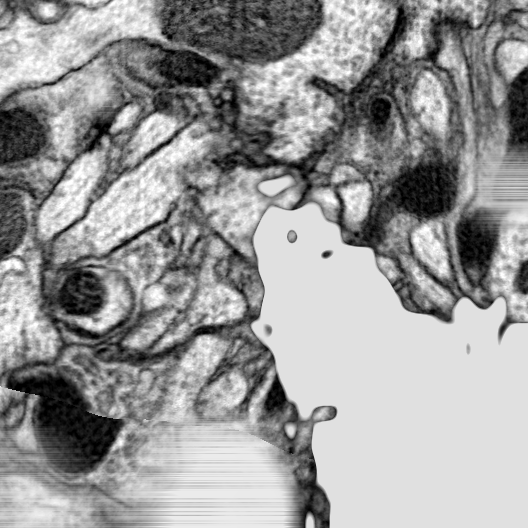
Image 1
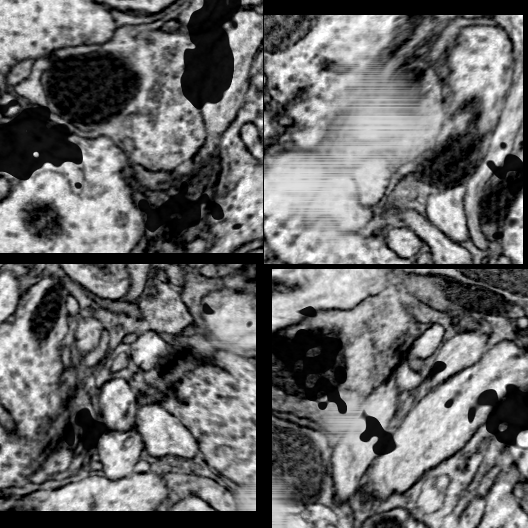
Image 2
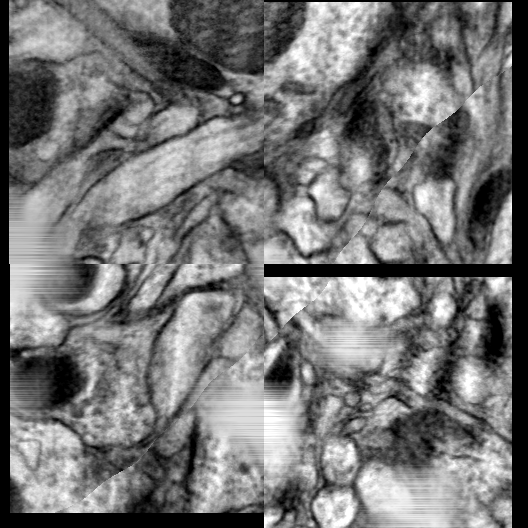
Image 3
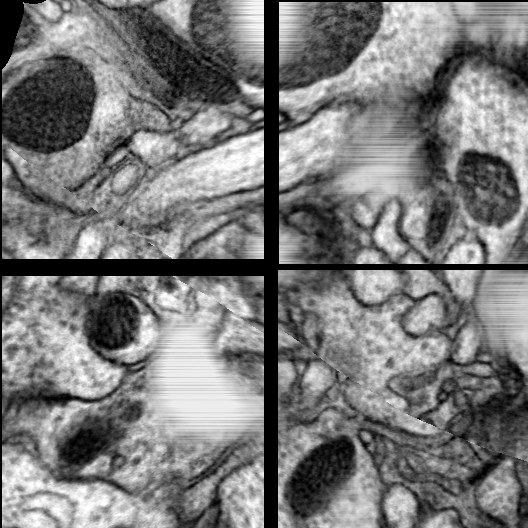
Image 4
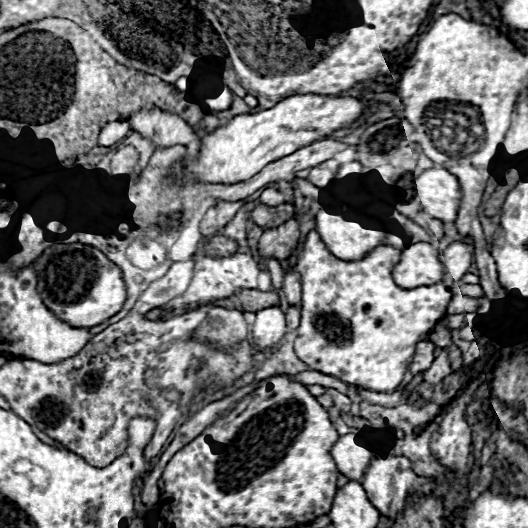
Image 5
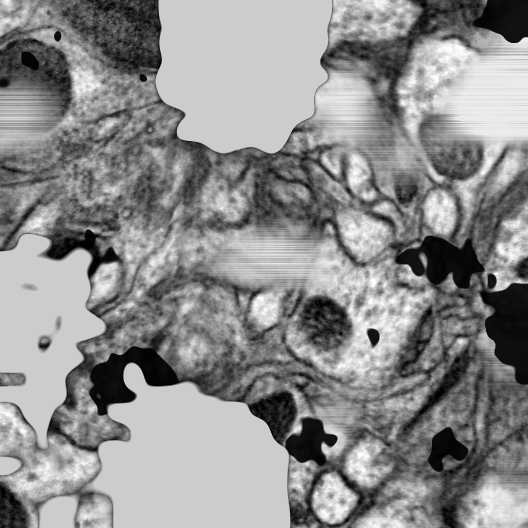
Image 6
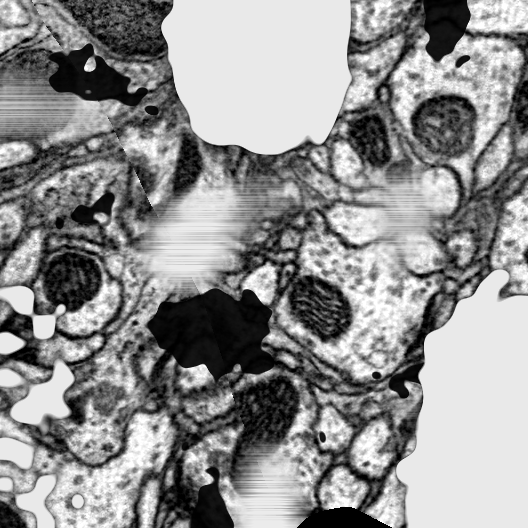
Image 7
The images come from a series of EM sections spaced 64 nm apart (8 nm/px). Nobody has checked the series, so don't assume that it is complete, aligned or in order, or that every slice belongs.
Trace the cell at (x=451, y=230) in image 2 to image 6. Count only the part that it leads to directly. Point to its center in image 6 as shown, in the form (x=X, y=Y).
(x=441, y=209)

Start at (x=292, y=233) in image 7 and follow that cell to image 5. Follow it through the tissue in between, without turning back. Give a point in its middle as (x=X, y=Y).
(x=293, y=287)

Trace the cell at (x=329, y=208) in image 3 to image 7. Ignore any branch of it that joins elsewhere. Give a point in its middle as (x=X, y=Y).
(x=347, y=165)

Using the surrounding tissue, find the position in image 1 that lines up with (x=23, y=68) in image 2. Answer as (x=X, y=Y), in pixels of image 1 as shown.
(x=16, y=407)

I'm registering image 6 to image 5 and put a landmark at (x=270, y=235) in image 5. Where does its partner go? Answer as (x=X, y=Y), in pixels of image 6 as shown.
(x=282, y=209)

